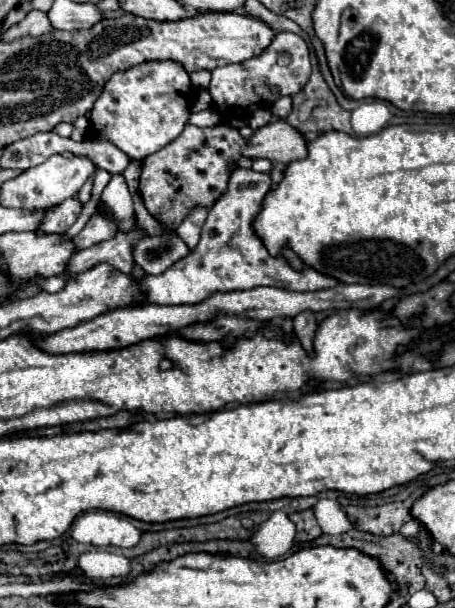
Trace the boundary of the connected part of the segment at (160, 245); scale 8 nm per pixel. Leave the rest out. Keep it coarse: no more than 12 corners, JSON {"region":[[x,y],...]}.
{"region":[[176,235],[142,237],[134,261],[160,275],[190,249]]}

